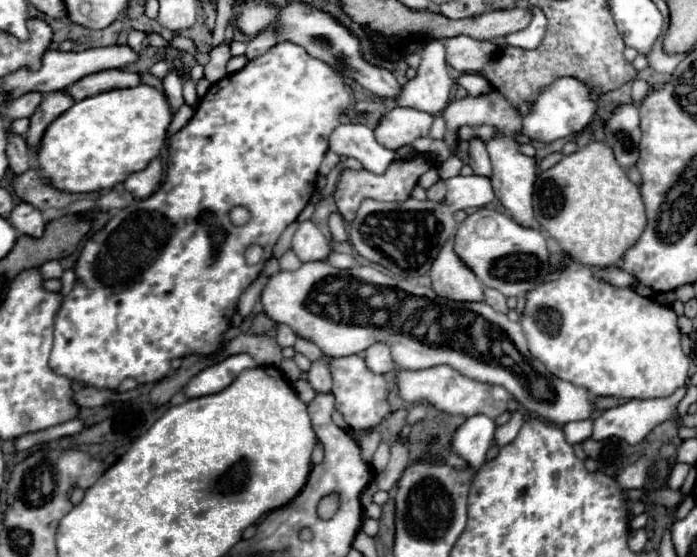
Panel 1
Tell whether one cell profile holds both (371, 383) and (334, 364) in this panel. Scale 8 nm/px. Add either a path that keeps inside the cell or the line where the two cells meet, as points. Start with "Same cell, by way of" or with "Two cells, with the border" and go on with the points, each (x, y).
Same cell, by way of (355, 369)

